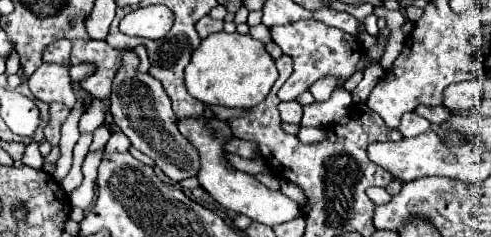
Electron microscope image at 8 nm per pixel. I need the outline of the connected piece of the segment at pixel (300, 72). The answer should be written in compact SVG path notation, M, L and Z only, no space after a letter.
M299 20L285 26L273 26L271 38L283 50L283 54L293 58L293 74L279 90L281 100L295 100L301 92L309 90L315 80L323 76L337 76L341 80L347 80L355 72L355 66L363 55L363 48L355 36L317 20Z

